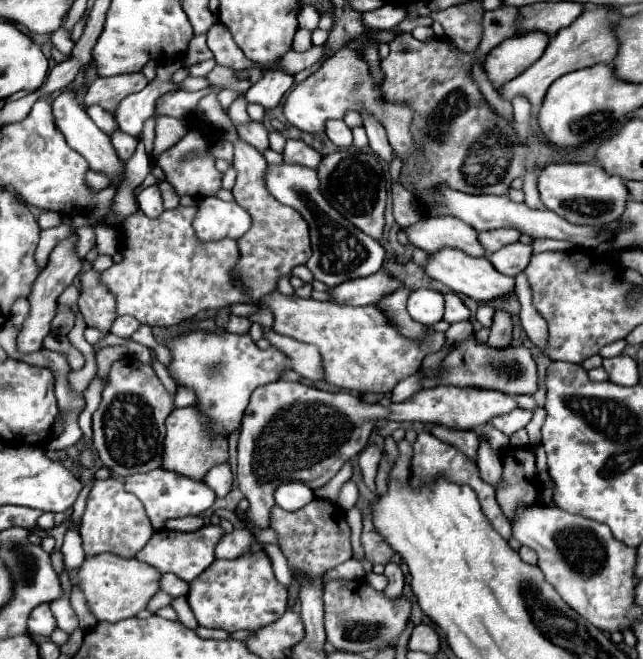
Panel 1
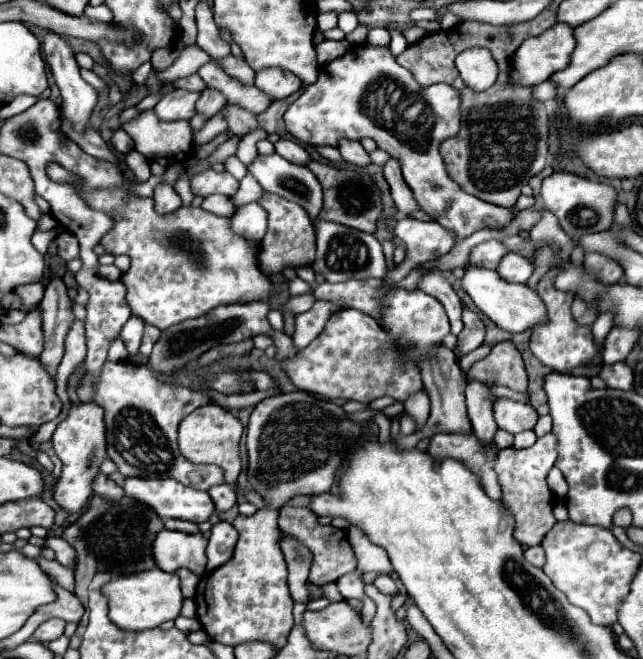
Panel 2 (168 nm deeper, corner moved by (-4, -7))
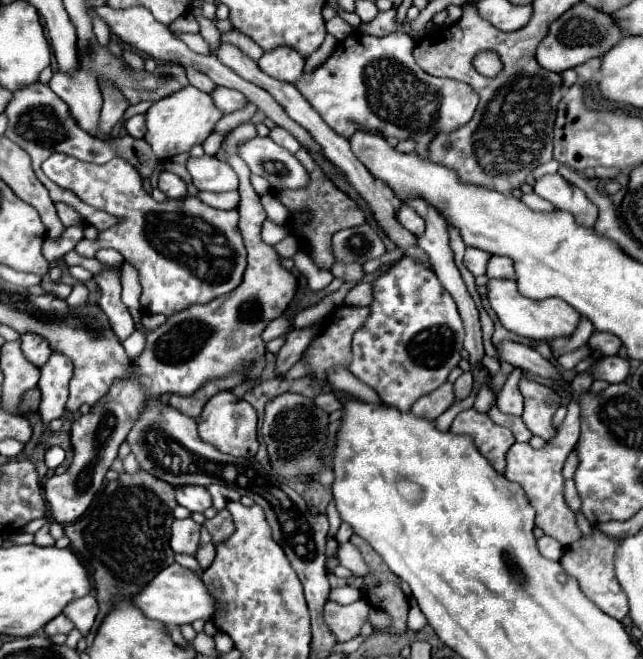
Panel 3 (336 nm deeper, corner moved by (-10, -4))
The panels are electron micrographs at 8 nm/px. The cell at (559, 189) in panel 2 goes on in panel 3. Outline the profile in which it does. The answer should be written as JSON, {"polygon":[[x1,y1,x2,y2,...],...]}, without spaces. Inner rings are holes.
{"polygon":[[559,173,555,175,545,175,541,177,533,191,547,199,549,203,553,203,557,209,561,211,569,211,573,217,575,217,575,223,581,225,581,227,595,227,595,221,597,221,597,215,599,215,599,209,587,199,587,195,571,185,567,179,563,179]]}

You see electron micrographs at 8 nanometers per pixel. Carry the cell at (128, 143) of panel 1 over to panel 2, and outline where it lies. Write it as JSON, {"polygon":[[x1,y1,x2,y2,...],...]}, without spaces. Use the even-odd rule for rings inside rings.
{"polygon":[[117,128,117,130,115,130,115,134,113,134,113,138,111,138,111,144,113,144,113,148,115,148,117,152,121,152,121,154,127,154,129,150,133,150,133,140,131,140,131,136,129,136,123,128]]}

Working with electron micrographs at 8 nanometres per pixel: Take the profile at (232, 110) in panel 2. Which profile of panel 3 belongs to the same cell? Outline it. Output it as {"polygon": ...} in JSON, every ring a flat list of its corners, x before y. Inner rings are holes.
{"polygon":[[217,87,213,91,213,101,215,101,215,107,227,115,227,113,235,113,239,109,243,109,249,101,243,97,243,93,239,91,233,91,233,89,227,89,227,87]]}

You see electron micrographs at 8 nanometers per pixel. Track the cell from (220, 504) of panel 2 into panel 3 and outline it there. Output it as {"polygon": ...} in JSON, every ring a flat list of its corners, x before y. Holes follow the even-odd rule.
{"polygon":[[209,485,207,489,209,489,211,497,213,497,213,507,217,511,225,509,229,501,239,501,239,493,235,493,233,489,227,489,225,485]]}

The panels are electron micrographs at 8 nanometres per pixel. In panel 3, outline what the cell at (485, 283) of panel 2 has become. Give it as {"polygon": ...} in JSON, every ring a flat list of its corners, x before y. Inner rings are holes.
{"polygon":[[487,279,487,299,489,299,489,305,493,307,493,311,497,313,501,325,527,339,547,341,547,339,571,335,571,331,577,327,577,321,579,321,579,313,563,299,551,297,551,299,535,301,535,299,523,297,517,289,517,281,511,281,511,279,499,279,499,281]]}

